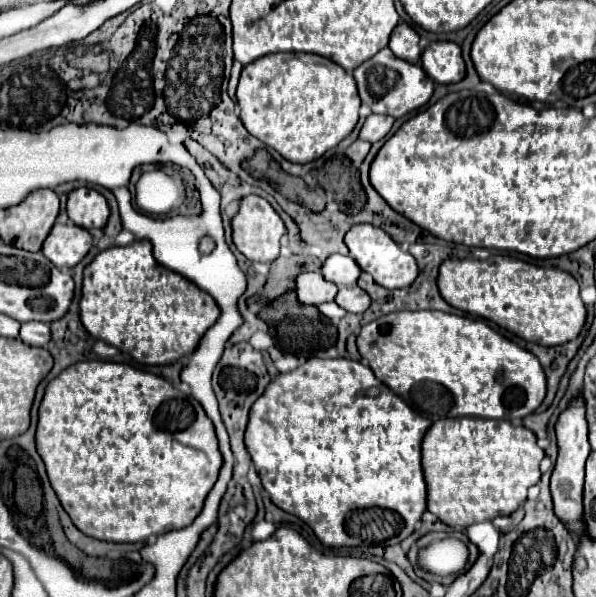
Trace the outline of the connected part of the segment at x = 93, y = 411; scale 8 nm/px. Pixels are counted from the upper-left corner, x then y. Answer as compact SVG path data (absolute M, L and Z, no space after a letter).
M101 359L75 363L67 369L63 369L53 381L49 381L49 385L45 389L45 397L39 407L39 423L37 423L35 443L37 443L37 453L41 455L41 459L45 463L51 487L57 493L57 499L61 501L63 509L71 517L73 525L81 533L85 533L93 539L113 541L113 543L139 543L139 541L145 541L149 535L161 535L161 533L167 533L173 529L187 527L201 513L203 501L205 501L207 493L211 491L211 487L215 485L219 469L223 465L213 423L209 421L203 407L195 399L177 391L167 379L163 379L159 375L139 371L127 363L113 363L113 361L101 361Z

